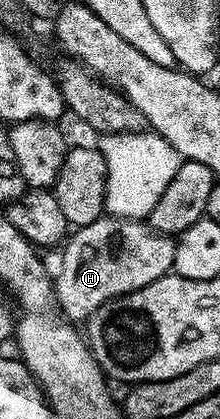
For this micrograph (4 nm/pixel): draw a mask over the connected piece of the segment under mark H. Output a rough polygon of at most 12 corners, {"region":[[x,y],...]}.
{"region":[[104,215],[62,246],[55,304],[86,323],[175,268],[175,241]]}

